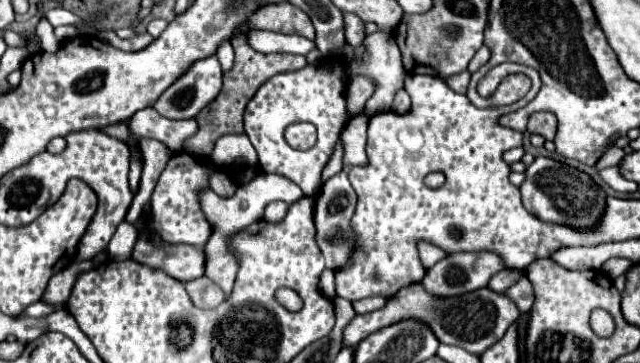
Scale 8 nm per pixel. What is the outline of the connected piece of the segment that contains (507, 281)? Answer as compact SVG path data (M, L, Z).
M499 271L499 273L495 273L491 279L489 279L489 283L487 283L487 287L491 289L491 291L495 291L495 293L503 293L507 287L511 287L517 279L519 279L519 275L521 275L521 271Z

